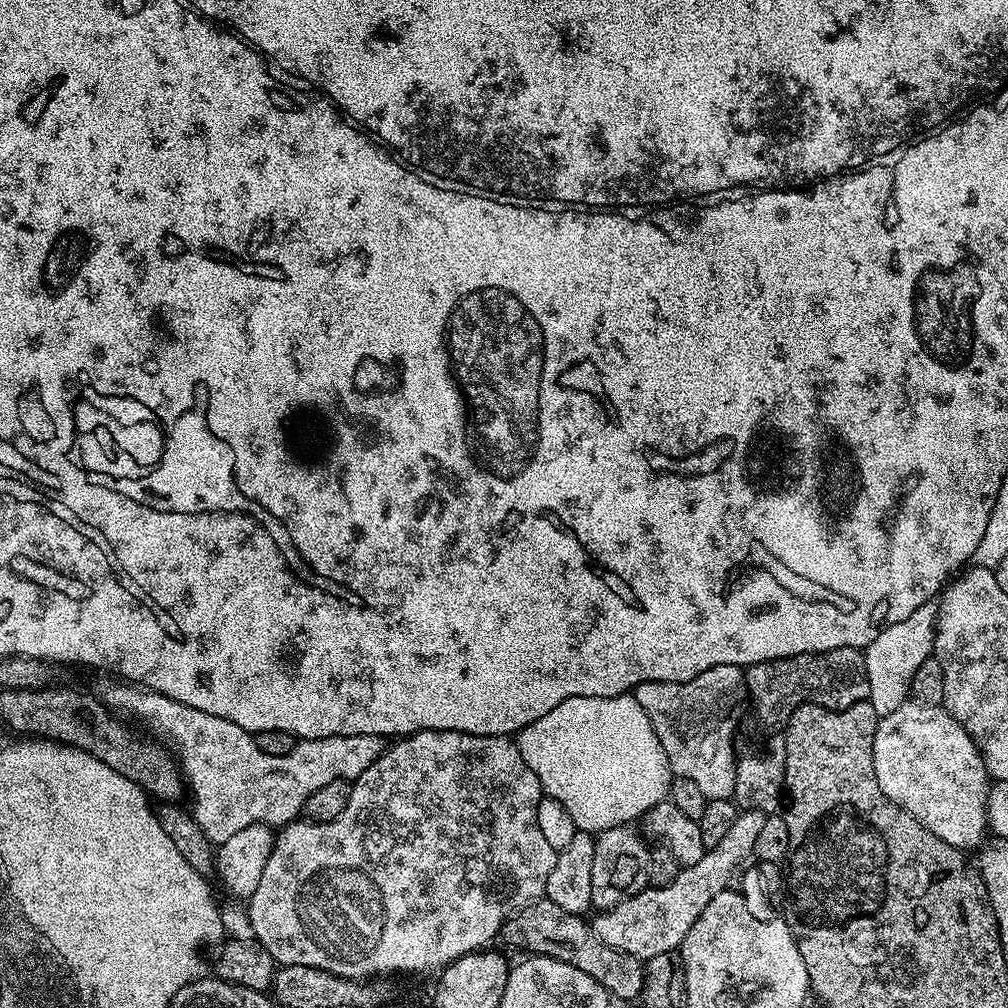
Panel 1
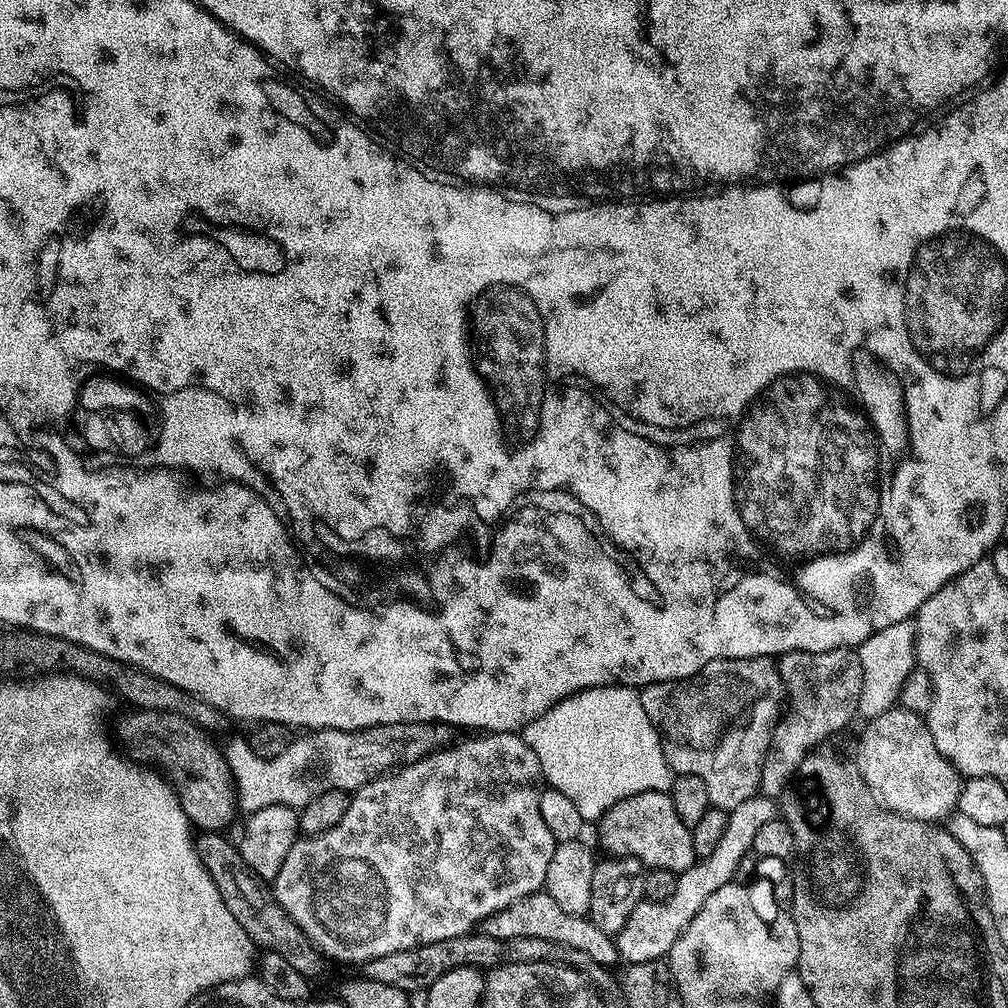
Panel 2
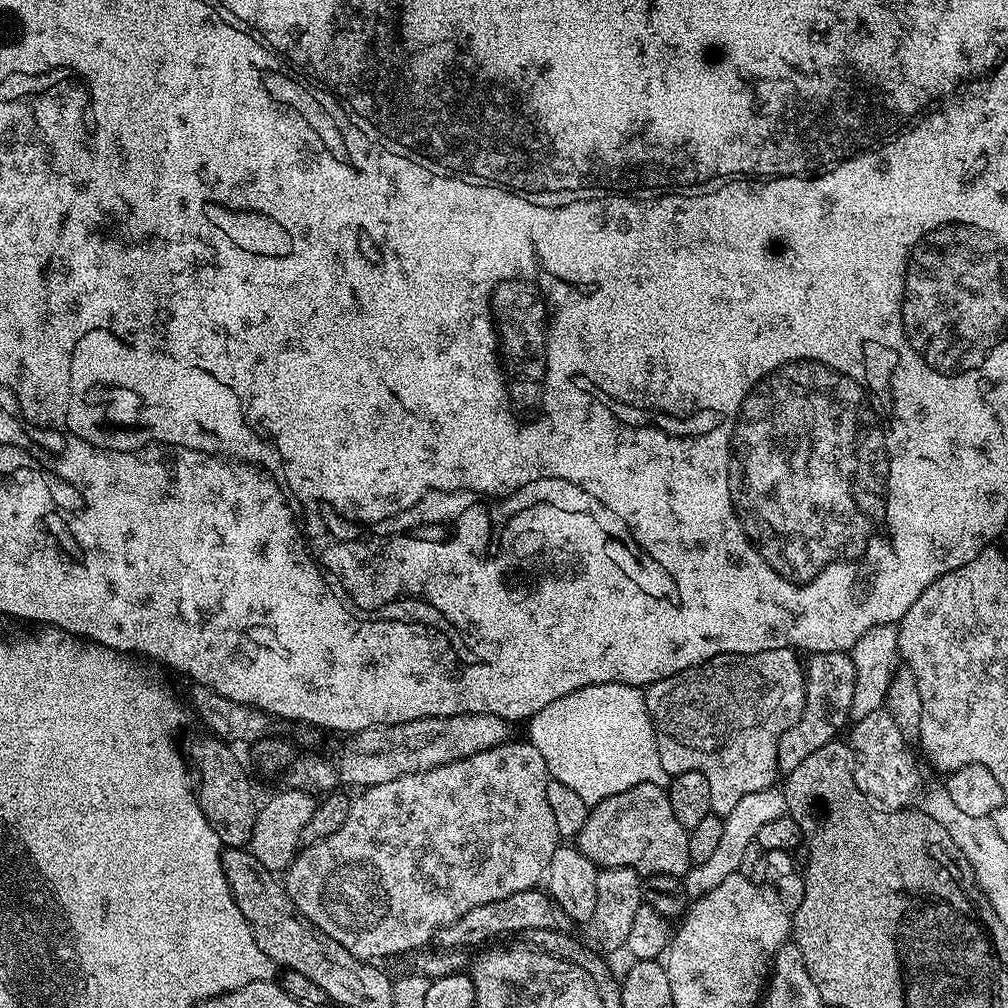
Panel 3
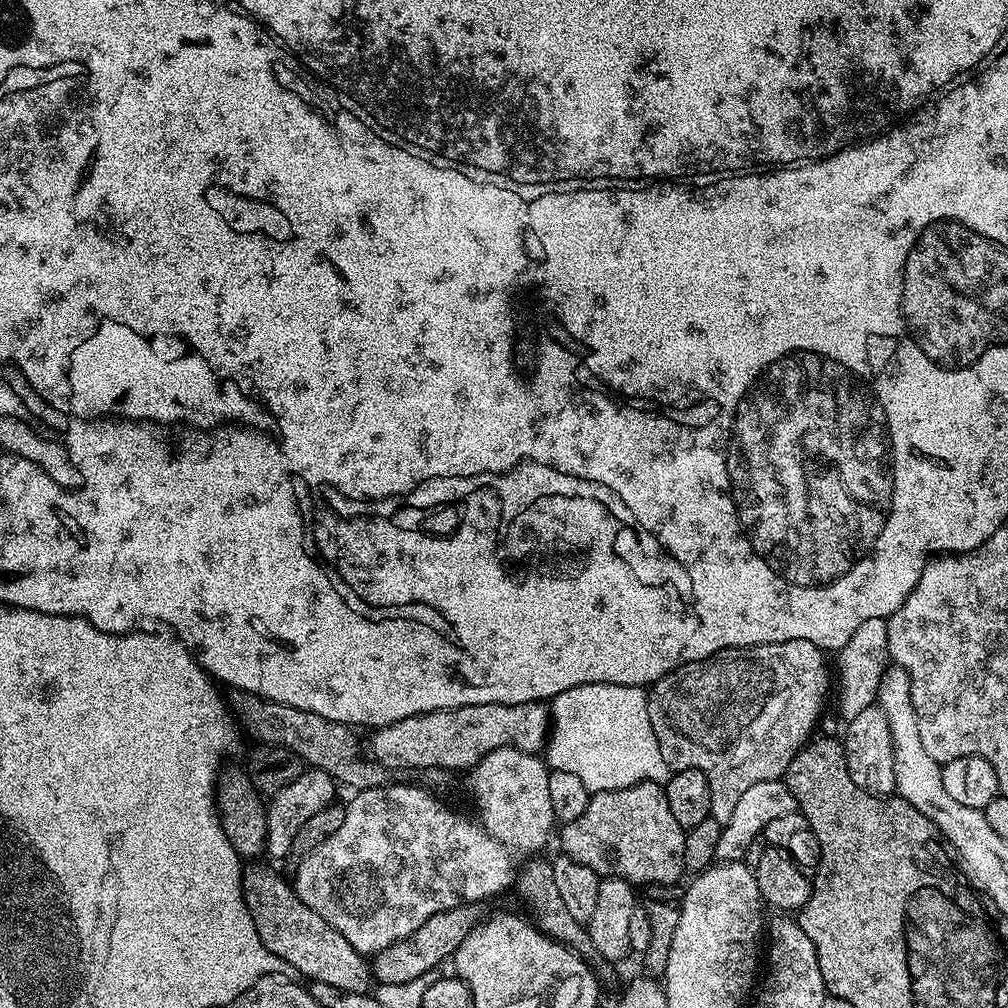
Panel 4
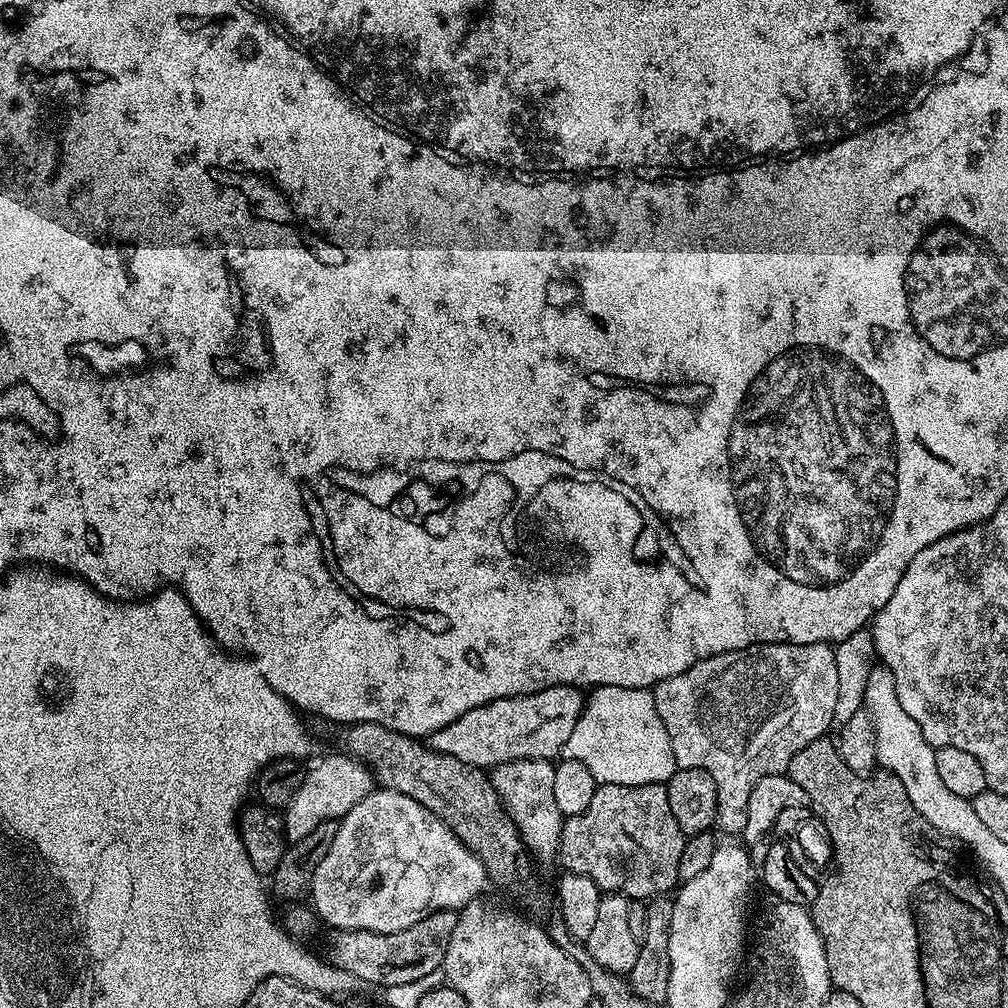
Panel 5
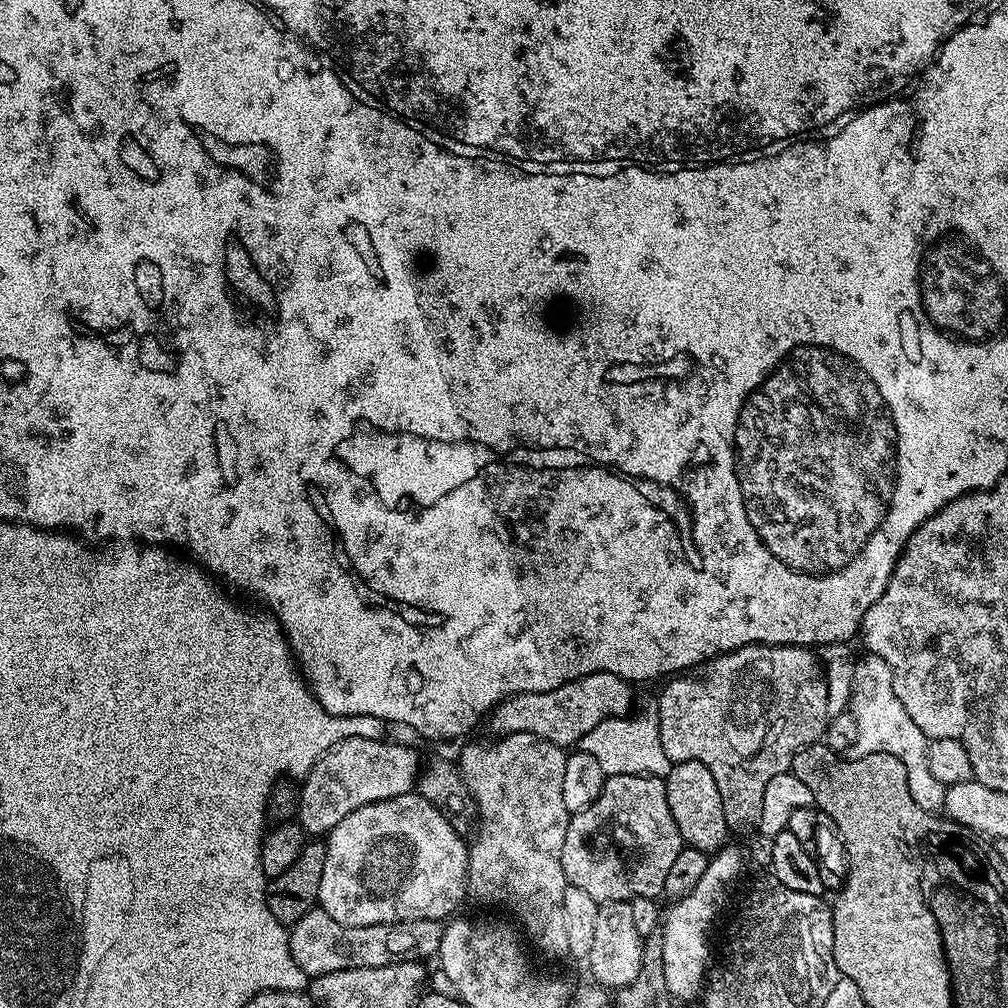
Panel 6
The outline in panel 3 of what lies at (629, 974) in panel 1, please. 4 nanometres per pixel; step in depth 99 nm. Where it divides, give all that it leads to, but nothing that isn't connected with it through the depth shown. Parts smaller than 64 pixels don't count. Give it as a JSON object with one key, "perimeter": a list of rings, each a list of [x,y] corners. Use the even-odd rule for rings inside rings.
{"perimeter":[[[539,887],[530,890],[518,890],[518,894],[510,894],[510,898],[498,898],[498,902],[486,902],[483,906],[474,906],[467,914],[462,914],[452,924],[439,928],[434,937],[441,948],[472,949],[474,944],[484,944],[495,936],[512,936],[515,932],[527,934],[530,930],[569,931],[573,927],[572,920],[563,910],[556,907],[547,891]]]}

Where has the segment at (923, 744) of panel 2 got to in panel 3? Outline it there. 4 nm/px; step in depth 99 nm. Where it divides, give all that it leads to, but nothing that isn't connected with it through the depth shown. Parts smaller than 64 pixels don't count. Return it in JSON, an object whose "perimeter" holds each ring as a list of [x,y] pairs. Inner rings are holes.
{"perimeter":[[[881,710],[874,714],[866,714],[866,718],[855,721],[851,725],[852,748],[850,744],[850,763],[852,777],[862,790],[862,794],[877,805],[889,810],[903,810],[913,803],[912,799],[919,797],[920,764],[912,753],[909,737],[905,736],[898,722],[888,713]]]}

